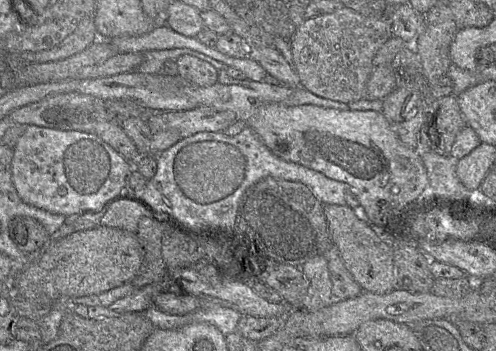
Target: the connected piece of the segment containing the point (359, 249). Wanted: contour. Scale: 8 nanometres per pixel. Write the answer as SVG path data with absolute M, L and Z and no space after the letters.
M324 204L329 237L338 249L342 260L364 291L385 294L398 288L394 265L394 251L391 240L383 240L366 222L356 216L355 209L350 206Z

